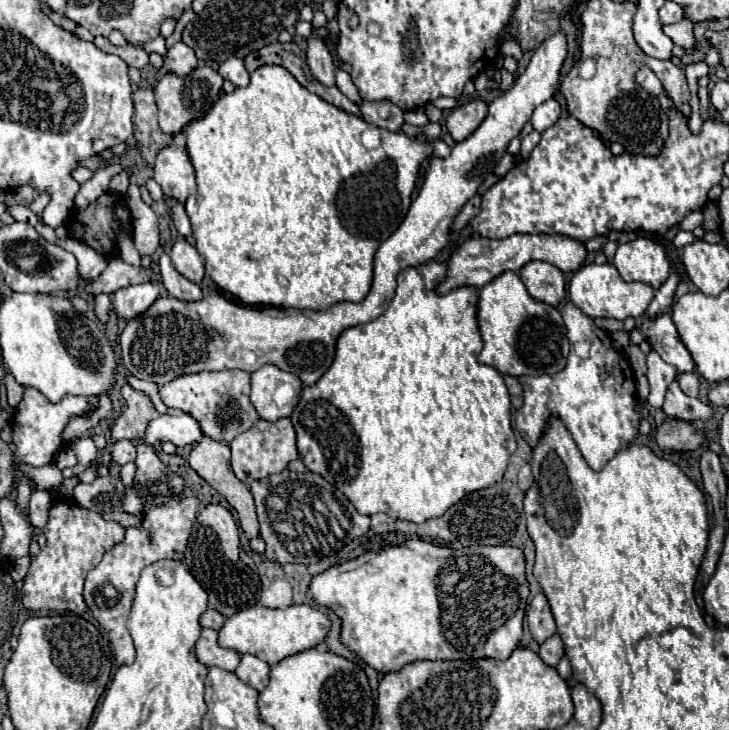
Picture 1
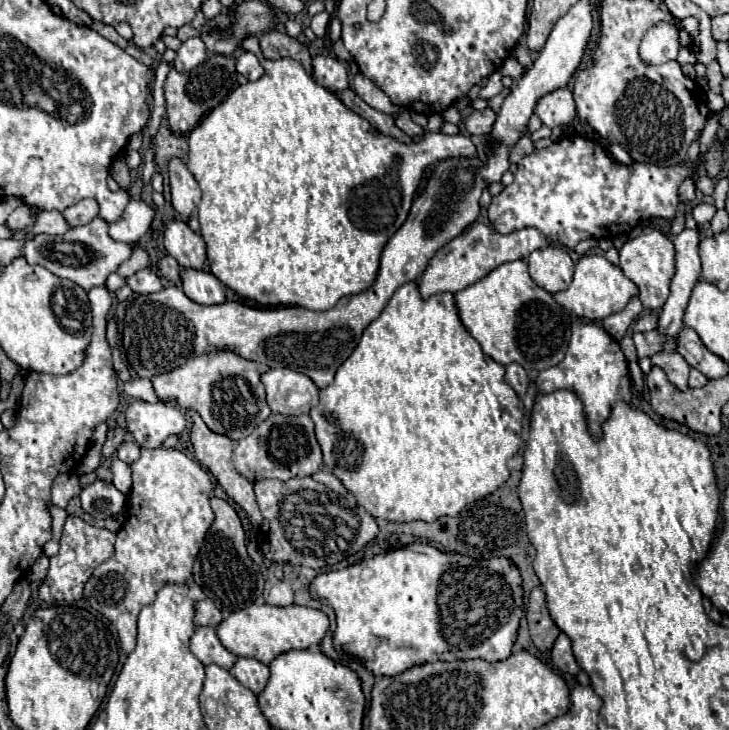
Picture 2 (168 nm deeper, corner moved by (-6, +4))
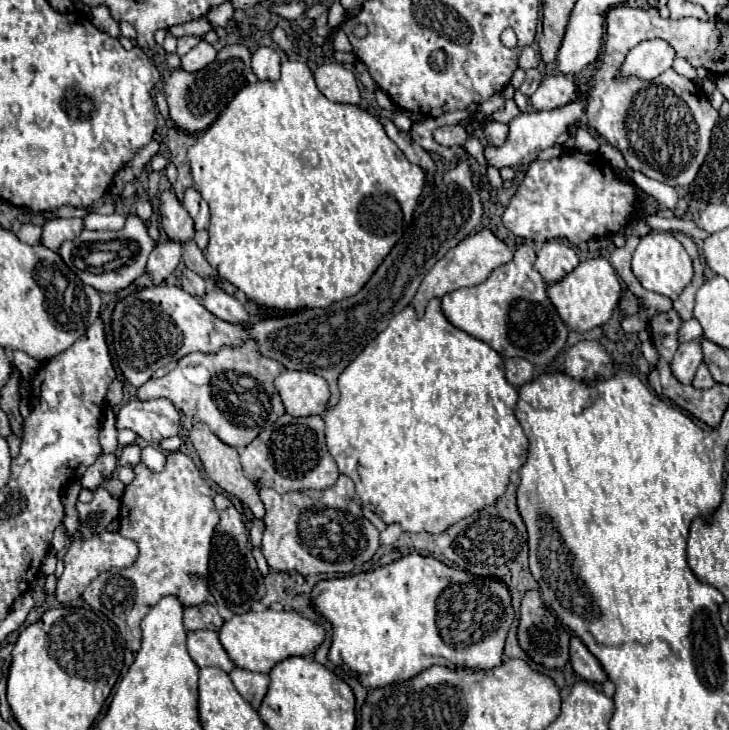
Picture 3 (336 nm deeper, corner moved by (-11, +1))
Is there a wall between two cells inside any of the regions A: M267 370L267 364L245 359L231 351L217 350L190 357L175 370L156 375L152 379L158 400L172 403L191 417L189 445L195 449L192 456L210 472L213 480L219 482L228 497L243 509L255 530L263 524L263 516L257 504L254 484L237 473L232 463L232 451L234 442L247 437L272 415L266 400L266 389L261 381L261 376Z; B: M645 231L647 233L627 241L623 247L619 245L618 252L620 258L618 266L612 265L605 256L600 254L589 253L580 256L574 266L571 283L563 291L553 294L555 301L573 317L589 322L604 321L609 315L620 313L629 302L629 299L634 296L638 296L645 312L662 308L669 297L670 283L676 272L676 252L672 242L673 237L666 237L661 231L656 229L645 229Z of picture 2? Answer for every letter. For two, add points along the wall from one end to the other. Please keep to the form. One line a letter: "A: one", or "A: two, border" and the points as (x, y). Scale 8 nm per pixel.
A: two, border (187, 413), (194, 410), (214, 432), (225, 434), (233, 442)
B: two, border (618, 265), (621, 272), (634, 284), (638, 295)

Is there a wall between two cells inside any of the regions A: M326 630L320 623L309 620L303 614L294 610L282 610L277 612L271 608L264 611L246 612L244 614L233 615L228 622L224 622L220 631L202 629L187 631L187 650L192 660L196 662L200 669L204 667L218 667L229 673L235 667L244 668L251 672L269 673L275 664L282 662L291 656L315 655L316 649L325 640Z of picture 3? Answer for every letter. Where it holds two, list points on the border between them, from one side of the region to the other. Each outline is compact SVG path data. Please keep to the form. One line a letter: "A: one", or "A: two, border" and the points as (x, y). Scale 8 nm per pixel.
A: two, border (218, 631), (219, 642), (235, 666)

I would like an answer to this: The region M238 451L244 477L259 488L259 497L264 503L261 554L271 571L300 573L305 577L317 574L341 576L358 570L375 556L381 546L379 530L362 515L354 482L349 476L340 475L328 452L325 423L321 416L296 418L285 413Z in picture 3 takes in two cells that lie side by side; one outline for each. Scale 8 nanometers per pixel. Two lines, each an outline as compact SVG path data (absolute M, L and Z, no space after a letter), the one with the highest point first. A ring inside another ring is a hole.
M283 414L267 426L243 449L239 449L244 477L257 488L274 488L277 492L324 490L338 479L340 471L325 441L325 423L321 416L294 417Z
M338 475L336 482L324 490L309 489L281 493L274 488L259 488L259 497L265 507L261 554L271 571L300 573L305 577L317 574L341 576L358 570L375 556L375 552L381 546L379 530L362 515L355 484L349 476Z

